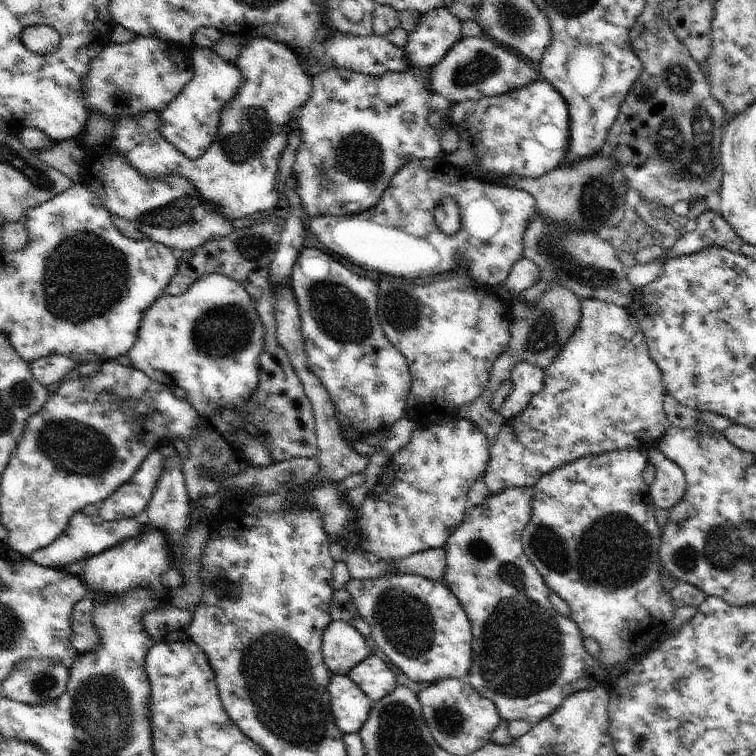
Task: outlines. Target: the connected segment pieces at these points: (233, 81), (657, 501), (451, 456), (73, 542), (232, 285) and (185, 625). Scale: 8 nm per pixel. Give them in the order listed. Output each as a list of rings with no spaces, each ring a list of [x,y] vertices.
[[[208,48],[193,49],[194,76],[184,90],[160,111],[162,136],[190,160],[200,158],[215,138],[223,105],[228,104],[242,86],[242,72],[232,62],[225,62],[216,51]]]
[[[658,448],[649,452],[649,462],[656,468],[655,479],[650,485],[655,508],[670,510],[686,492],[684,471],[678,464],[668,460]]]
[[[457,416],[454,420],[442,424],[414,429],[408,444],[394,453],[378,482],[356,508],[356,524],[362,534],[360,548],[364,550],[368,560],[400,560],[428,549],[444,548],[450,535],[460,526],[468,513],[467,496],[470,488],[486,476],[491,459],[490,449],[486,434],[472,420],[466,418]]]
[[[80,511],[70,518],[66,530],[54,542],[51,542],[50,546],[37,550],[28,557],[36,564],[44,567],[63,569],[67,564],[83,563],[85,560],[90,560],[93,556],[98,556],[98,553],[108,550],[111,546],[116,546],[120,542],[126,542],[126,540],[142,534],[142,530],[144,530],[144,526],[148,522],[149,516],[145,512],[138,514],[134,518],[107,521],[102,519],[100,515],[96,517],[87,516]]]
[[[221,274],[203,275],[182,296],[164,293],[142,316],[136,342],[128,354],[131,366],[154,382],[185,390],[200,417],[212,416],[230,404],[244,404],[258,386],[258,358],[264,350],[264,324],[254,306],[254,299],[238,282]]]
[[[169,605],[166,610],[154,610],[146,612],[142,618],[144,628],[148,630],[150,638],[157,642],[174,642],[174,640],[189,640],[190,620],[193,613],[187,610],[178,610]]]

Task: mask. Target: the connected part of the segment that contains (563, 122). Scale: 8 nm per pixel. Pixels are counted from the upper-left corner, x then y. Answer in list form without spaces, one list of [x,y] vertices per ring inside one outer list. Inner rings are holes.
[[[543,78],[508,94],[490,96],[482,100],[454,102],[450,106],[449,124],[458,132],[459,146],[455,152],[443,154],[445,159],[458,170],[464,170],[470,176],[488,181],[494,186],[504,186],[505,179],[511,175],[538,180],[543,174],[558,167],[570,146],[570,118],[566,99]]]

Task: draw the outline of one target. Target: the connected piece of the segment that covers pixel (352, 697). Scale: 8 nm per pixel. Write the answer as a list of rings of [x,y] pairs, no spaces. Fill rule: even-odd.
[[[333,674],[328,684],[328,692],[336,726],[344,735],[357,733],[368,720],[374,702],[348,675]]]

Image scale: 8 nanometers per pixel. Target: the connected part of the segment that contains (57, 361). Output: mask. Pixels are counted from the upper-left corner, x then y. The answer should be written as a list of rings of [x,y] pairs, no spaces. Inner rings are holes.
[[[60,354],[38,358],[38,360],[30,362],[29,365],[34,378],[44,386],[50,386],[54,382],[62,382],[64,376],[78,367],[74,360]]]

